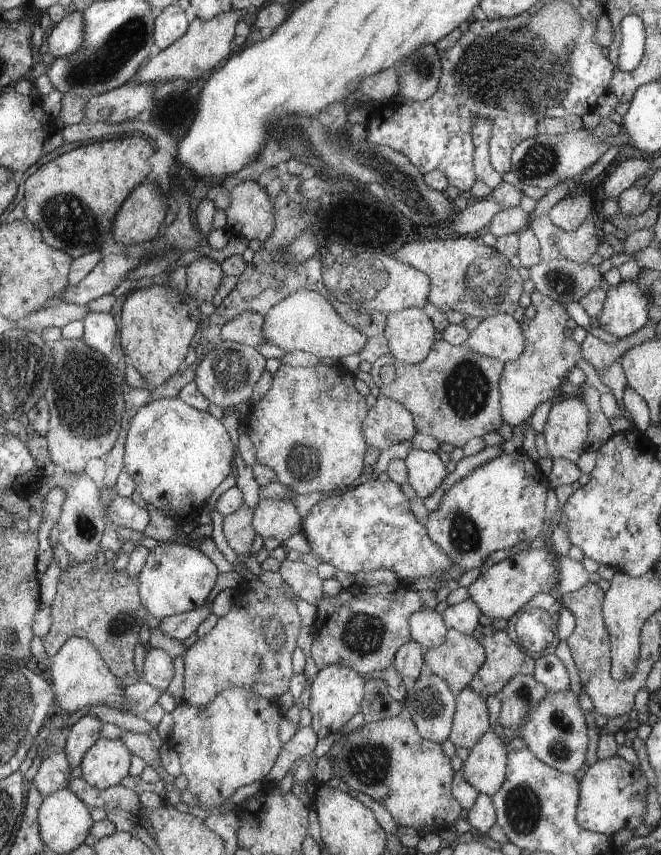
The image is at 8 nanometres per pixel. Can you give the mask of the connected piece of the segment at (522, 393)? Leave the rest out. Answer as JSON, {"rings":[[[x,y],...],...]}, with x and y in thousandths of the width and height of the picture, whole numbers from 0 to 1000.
{"rings":[[[803,339],[803,356],[811,360],[808,372],[793,370],[787,374],[794,392],[794,412],[781,421],[766,422],[758,437],[759,489],[776,499],[802,488],[818,470],[844,468],[844,463],[852,461],[853,444],[861,441],[862,433],[884,418],[879,404],[853,392],[856,377],[864,371],[855,356],[811,339]]]}

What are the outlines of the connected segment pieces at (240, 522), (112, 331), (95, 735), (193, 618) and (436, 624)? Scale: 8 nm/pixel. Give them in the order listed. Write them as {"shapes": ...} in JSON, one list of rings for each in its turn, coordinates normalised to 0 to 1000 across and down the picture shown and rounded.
{"shapes":[[[[369,588],[360,596],[337,606],[337,623],[348,641],[362,651],[363,657],[378,653],[378,639],[387,629],[383,616],[383,595]]],[[[138,365],[124,375],[127,400],[142,405],[142,409],[148,409],[151,414],[163,414],[169,412],[179,384],[175,377],[166,366]]],[[[129,836],[104,851],[97,878],[109,898],[120,896],[127,882],[151,863],[156,847],[150,840]]],[[[321,703],[283,717],[244,723],[239,735],[254,745],[277,750],[319,719]]],[[[638,712],[619,723],[623,749],[637,756],[640,765],[675,749],[672,726],[669,718],[651,712]]]]}

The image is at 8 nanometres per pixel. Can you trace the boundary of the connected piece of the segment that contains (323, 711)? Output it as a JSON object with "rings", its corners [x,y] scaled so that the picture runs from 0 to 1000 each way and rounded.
{"rings":[[[496,778],[486,781],[469,801],[469,826],[472,834],[470,850],[480,856],[483,863],[495,862],[507,856],[536,837],[546,833],[545,821],[551,814],[551,795],[542,785],[517,778]]]}

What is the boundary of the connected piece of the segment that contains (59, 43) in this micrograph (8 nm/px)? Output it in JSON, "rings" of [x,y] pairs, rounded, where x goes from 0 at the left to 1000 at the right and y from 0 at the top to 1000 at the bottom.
{"rings":[[[123,13],[98,16],[73,40],[73,62],[85,67],[98,67],[120,60],[127,54],[129,26]]]}

